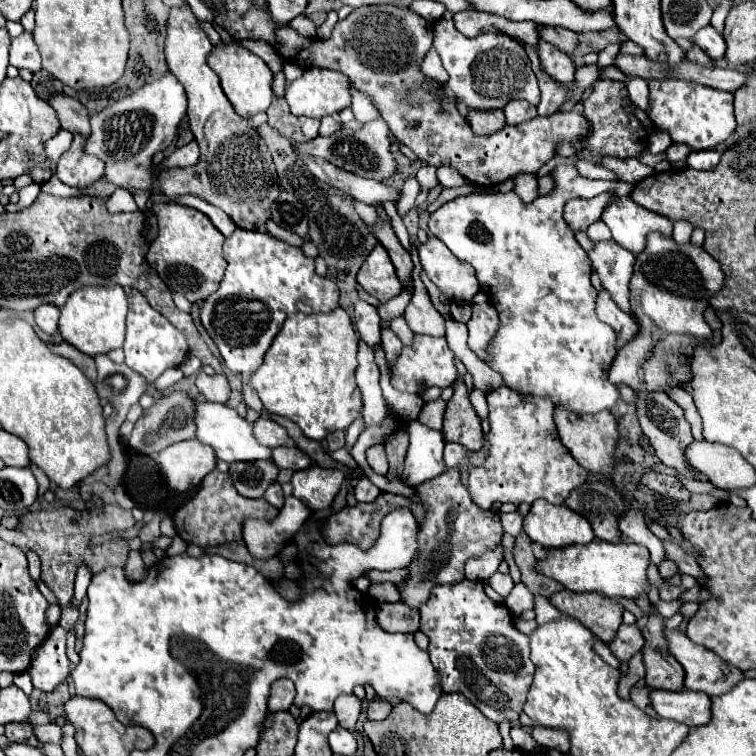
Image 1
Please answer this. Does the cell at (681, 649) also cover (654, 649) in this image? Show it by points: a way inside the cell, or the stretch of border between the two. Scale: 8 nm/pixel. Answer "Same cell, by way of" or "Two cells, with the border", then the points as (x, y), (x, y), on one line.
Two cells, with the border (666, 630), (665, 638), (668, 644), (668, 651), (676, 658), (676, 661), (680, 662), (680, 665), (682, 665), (685, 671), (685, 689)

